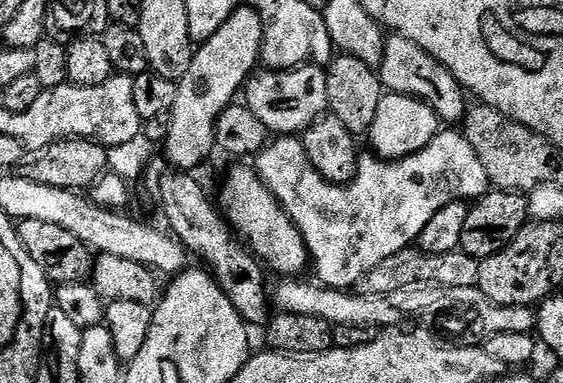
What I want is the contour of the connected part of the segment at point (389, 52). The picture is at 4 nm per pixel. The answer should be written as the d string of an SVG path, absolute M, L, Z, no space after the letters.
M386 35L386 49L380 68L382 86L387 92L396 95L411 95L423 99L438 114L446 125L458 125L465 120L468 110L467 92L456 81L449 69L436 57L432 57L420 45L408 41L402 35Z

